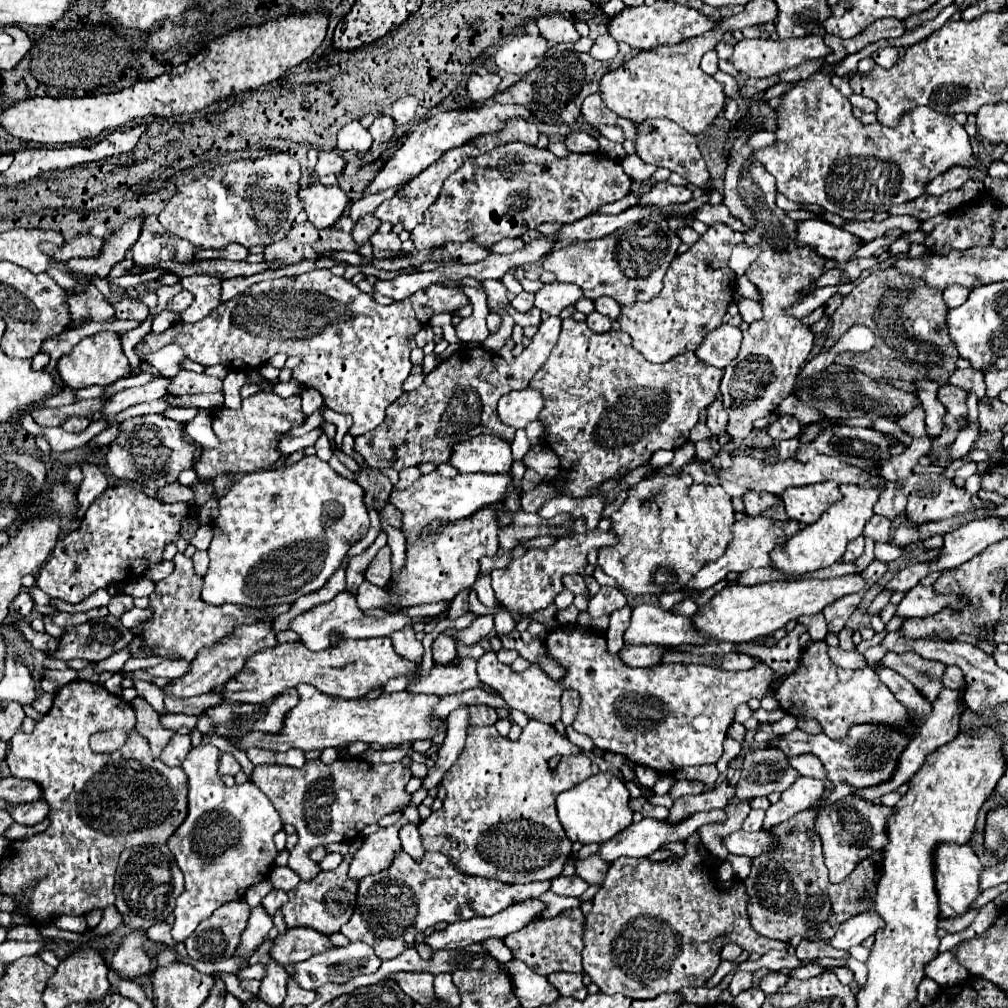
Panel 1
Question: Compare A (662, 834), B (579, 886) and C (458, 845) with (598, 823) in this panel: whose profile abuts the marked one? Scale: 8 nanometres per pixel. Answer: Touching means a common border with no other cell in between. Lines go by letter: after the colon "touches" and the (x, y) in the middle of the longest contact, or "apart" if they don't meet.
A: touches (617, 833)
B: apart
C: touches (557, 811)

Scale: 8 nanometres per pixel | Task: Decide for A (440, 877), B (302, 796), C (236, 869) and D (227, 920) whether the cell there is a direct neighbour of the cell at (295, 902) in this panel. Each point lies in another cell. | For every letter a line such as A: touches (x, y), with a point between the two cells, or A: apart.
A: touches (347, 921)
B: touches (311, 879)
C: apart
D: apart

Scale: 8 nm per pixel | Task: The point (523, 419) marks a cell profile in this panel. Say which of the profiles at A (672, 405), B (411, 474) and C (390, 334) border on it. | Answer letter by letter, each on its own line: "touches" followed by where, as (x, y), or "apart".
A: touches (542, 399)
B: apart
C: apart

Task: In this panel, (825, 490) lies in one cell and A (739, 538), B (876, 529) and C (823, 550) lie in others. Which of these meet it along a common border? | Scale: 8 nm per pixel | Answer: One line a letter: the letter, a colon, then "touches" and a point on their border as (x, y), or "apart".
A: touches (797, 520)
B: apart
C: touches (829, 507)

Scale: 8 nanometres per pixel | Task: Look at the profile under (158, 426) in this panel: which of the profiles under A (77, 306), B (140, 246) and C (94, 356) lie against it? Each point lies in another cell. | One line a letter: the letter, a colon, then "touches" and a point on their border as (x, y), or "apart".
A: apart
B: apart
C: apart

